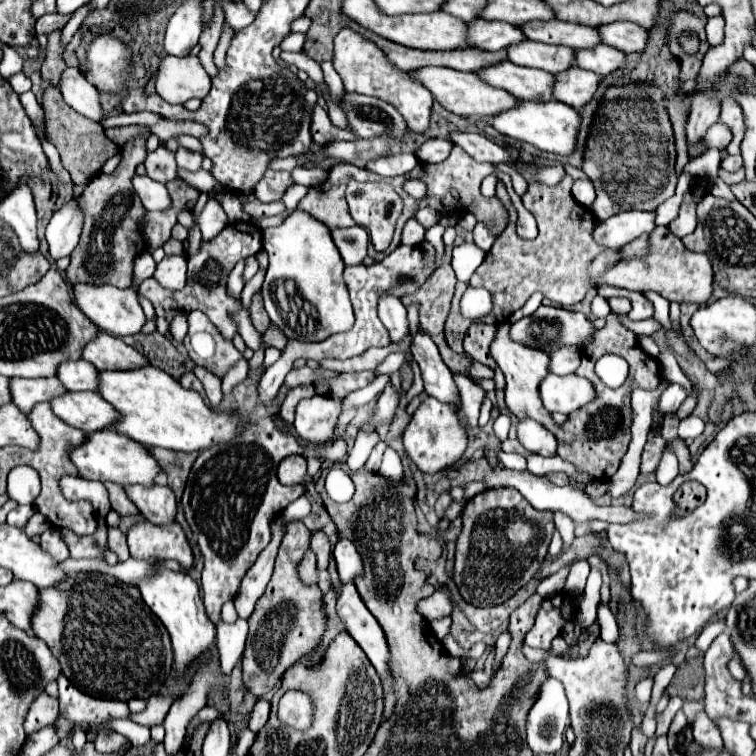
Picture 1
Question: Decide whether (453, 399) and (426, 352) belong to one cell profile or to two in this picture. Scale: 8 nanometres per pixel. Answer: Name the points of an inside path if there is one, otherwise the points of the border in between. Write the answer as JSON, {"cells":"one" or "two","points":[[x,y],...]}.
{"cells":"one","points":[[441,374]]}

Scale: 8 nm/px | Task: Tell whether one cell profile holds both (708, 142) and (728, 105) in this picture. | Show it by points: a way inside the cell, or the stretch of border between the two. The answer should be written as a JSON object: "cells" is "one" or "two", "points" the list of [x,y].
{"cells":"two","points":[[718,122],[723,122],[724,124],[727,124],[727,127],[729,127],[731,133],[733,134],[731,144],[726,149]]}

